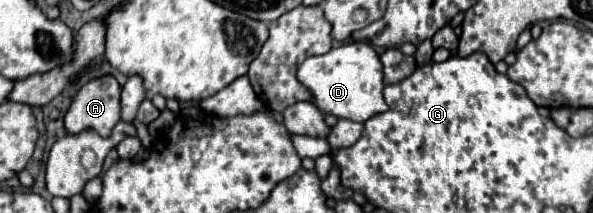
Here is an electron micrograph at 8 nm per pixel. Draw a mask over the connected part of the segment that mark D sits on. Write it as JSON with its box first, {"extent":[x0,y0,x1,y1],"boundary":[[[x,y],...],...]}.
{"extent":[297,41,387,123],"boundary":[[[365,41],[345,43],[341,47],[333,47],[325,55],[309,57],[297,71],[299,81],[313,91],[315,105],[323,113],[331,113],[339,119],[351,119],[365,123],[373,115],[387,111],[387,103],[383,99],[383,67],[375,49]]]}

